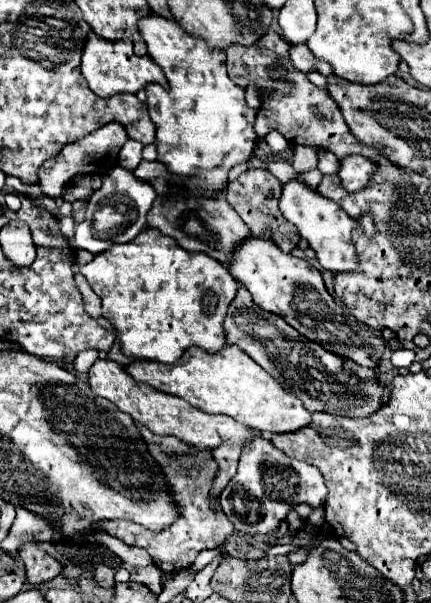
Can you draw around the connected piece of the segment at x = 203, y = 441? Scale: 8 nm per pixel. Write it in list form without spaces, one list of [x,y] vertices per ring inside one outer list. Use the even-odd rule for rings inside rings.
[[[98,358],[88,370],[88,384],[98,396],[104,396],[106,400],[114,402],[122,412],[130,414],[136,424],[150,428],[154,434],[174,434],[176,438],[184,440],[190,446],[198,446],[200,450],[214,450],[224,442],[244,444],[256,436],[254,430],[238,424],[234,418],[218,416],[218,414],[216,416],[204,414],[202,410],[196,410],[192,404],[188,404],[176,396],[164,394],[160,390],[154,390],[148,384],[136,382],[124,370],[124,366],[120,366],[114,360],[100,360]]]

